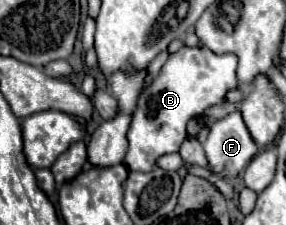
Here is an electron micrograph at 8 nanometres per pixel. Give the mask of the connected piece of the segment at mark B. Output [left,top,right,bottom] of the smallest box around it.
[124,47,238,171]

